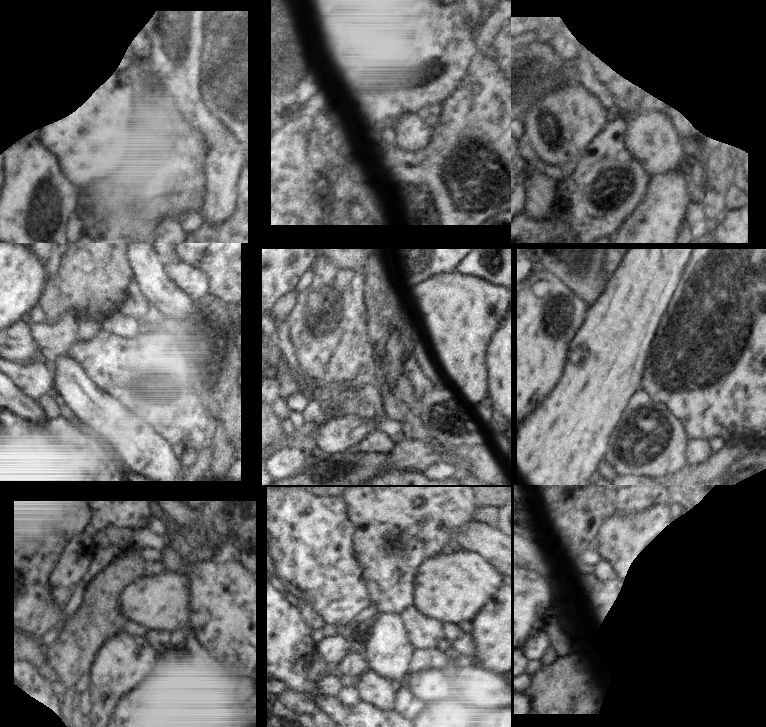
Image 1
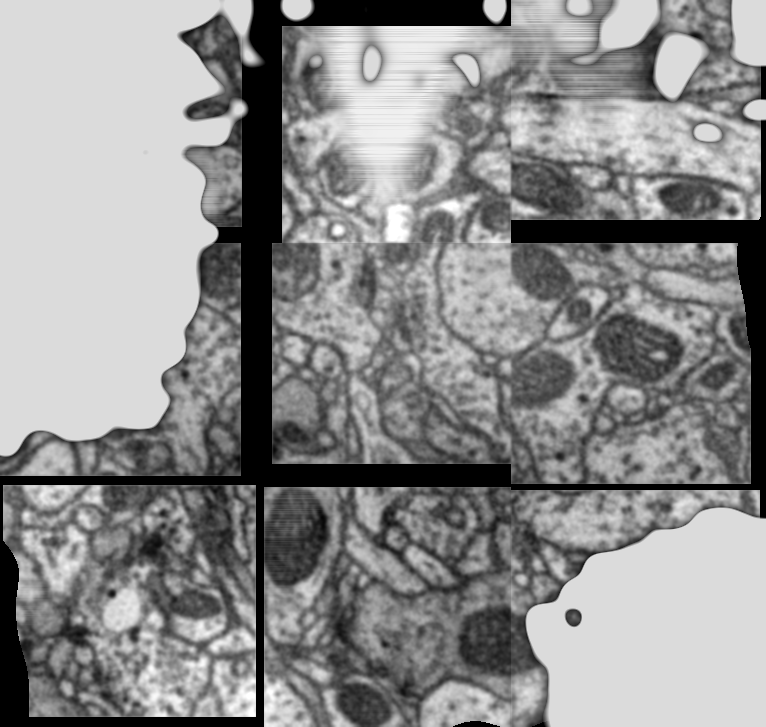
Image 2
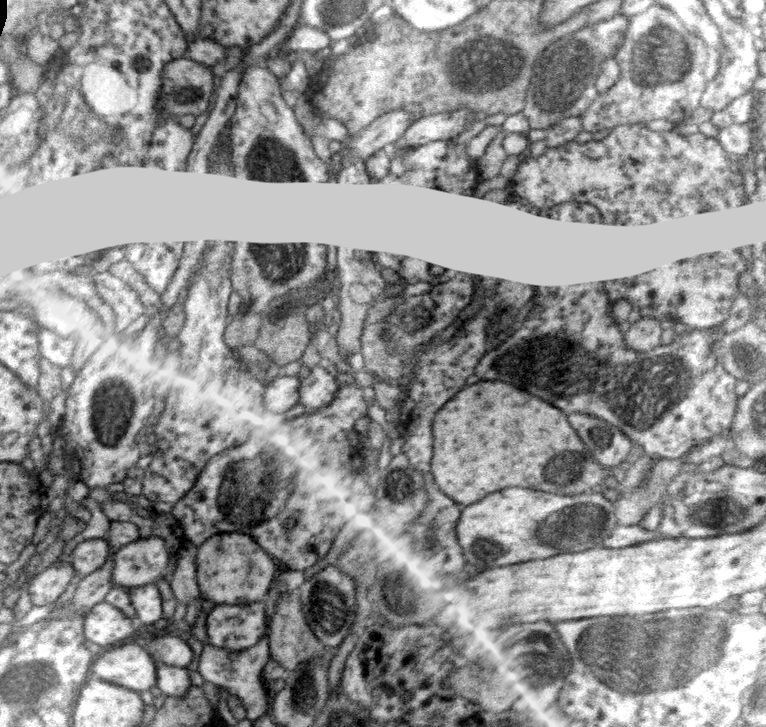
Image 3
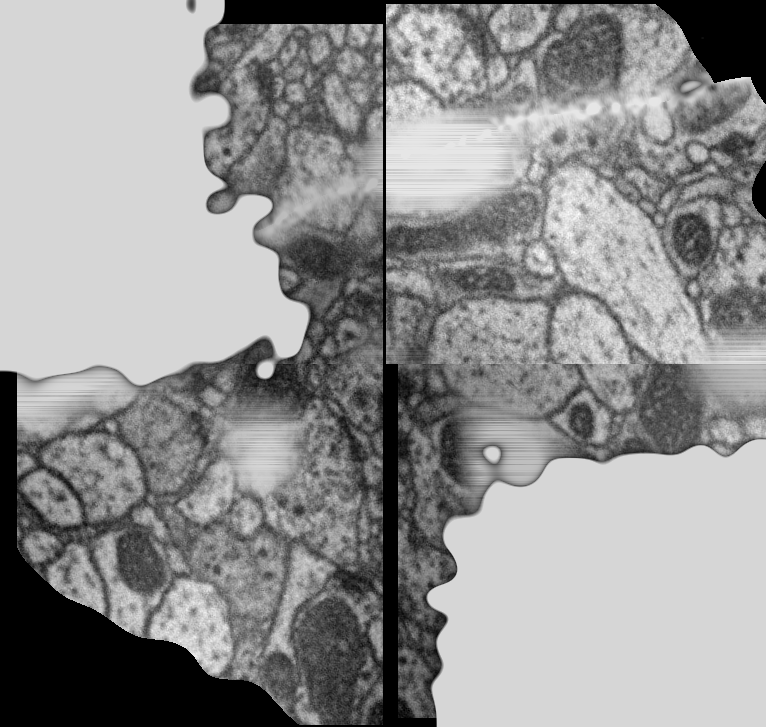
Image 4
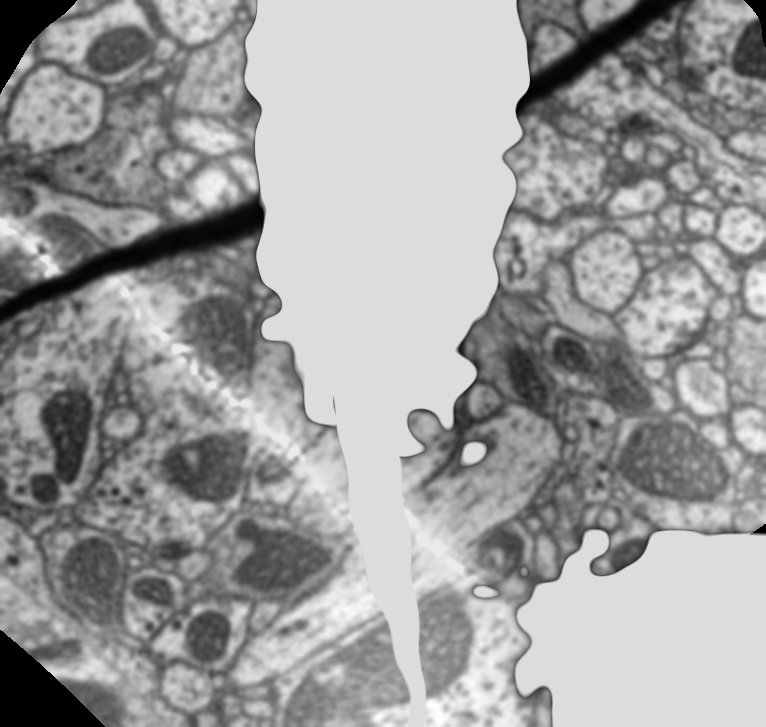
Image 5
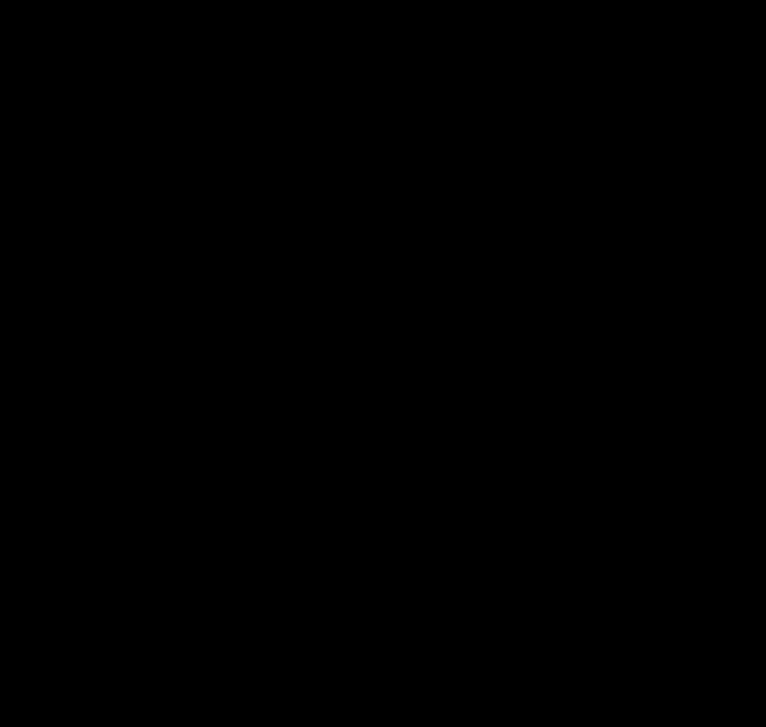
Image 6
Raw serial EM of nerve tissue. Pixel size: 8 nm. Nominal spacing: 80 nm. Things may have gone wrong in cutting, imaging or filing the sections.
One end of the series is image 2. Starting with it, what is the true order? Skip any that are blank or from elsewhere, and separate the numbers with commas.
2, 3, 1, 5, 4

